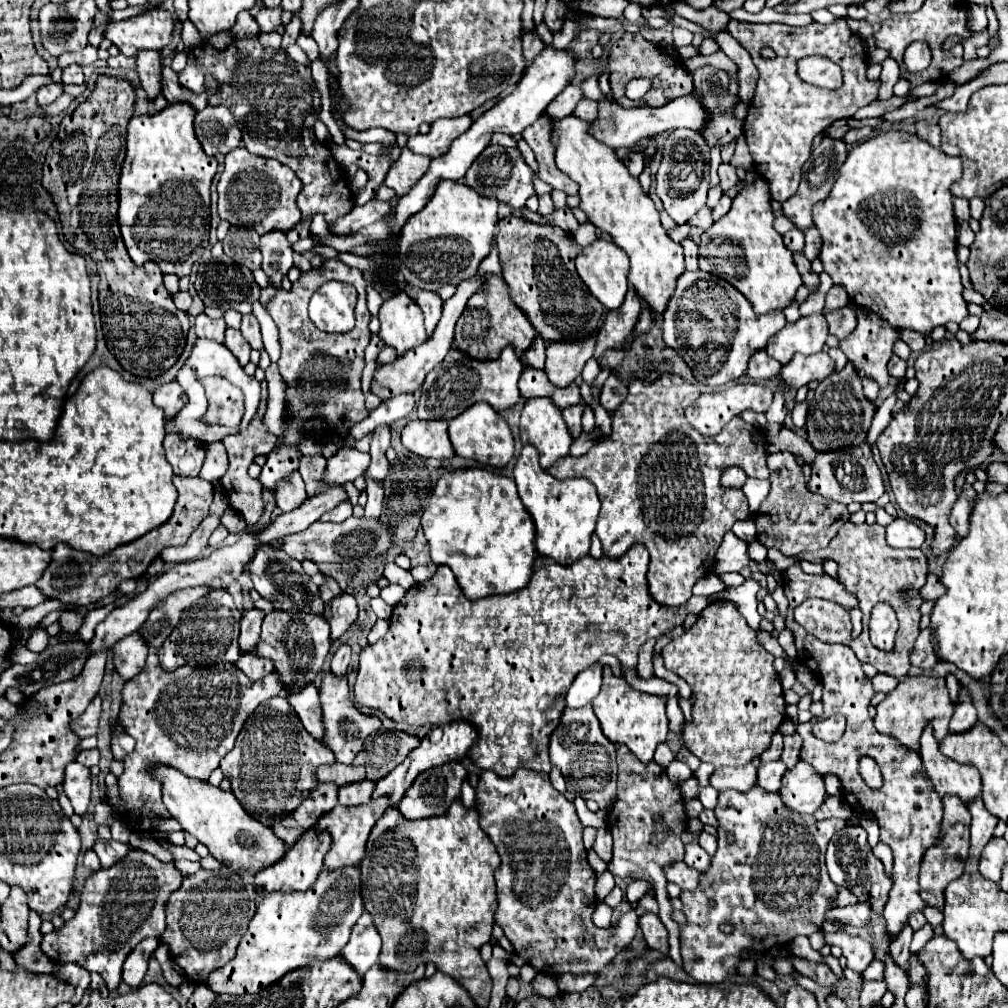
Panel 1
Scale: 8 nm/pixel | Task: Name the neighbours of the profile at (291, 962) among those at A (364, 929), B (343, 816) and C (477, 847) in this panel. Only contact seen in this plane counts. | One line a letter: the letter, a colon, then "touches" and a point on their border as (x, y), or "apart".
A: touches (350, 932)
B: touches (341, 867)
C: touches (360, 887)

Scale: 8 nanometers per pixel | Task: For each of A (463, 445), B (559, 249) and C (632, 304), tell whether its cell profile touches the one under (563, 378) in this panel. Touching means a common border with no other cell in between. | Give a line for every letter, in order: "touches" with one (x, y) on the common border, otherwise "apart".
A: apart
B: touches (572, 340)
C: touches (595, 344)

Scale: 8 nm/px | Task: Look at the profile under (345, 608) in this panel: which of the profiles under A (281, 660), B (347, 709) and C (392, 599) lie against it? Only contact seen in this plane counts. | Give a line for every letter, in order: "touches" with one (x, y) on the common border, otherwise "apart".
A: touches (329, 625)
B: apart
C: apart

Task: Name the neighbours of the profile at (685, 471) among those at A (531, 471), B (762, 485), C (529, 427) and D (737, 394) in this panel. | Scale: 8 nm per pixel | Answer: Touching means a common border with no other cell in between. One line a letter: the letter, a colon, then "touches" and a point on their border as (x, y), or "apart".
A: touches (590, 483)
B: touches (746, 499)
C: touches (557, 460)
D: touches (697, 431)

